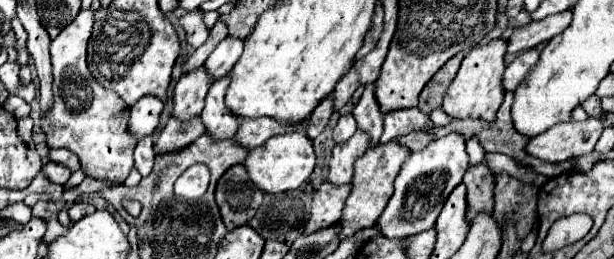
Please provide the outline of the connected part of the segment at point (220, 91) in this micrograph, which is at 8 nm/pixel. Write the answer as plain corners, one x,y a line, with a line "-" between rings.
230,73
220,79
214,81
208,95
206,95
206,107
202,111
202,121
206,125
206,131
214,137
214,139
228,139
234,137
240,119
226,107
224,103
224,93
228,89
228,81
230,81

